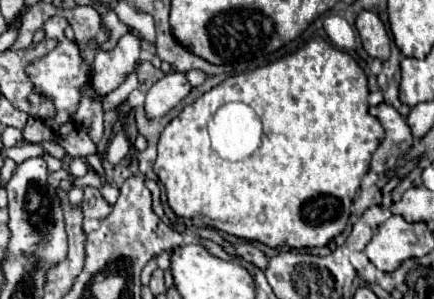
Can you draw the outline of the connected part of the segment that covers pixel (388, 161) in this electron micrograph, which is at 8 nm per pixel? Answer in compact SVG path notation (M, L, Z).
M387 103L377 107L377 119L385 129L385 139L377 147L371 159L371 171L375 173L389 173L395 169L397 161L409 151L413 137L407 121Z

